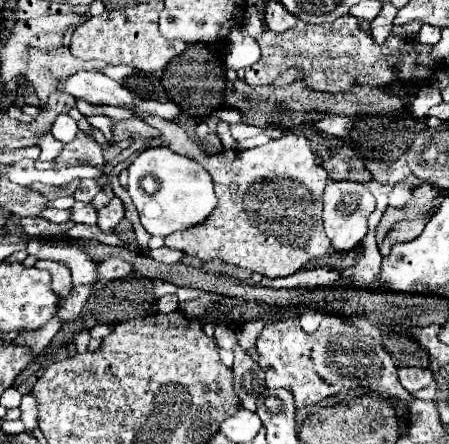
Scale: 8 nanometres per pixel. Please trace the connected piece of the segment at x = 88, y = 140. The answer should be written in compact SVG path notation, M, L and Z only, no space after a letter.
M80 131L78 137L72 143L64 145L64 151L56 159L56 169L70 167L70 165L74 165L78 161L90 163L94 167L102 167L104 165L104 157L102 157L100 145L84 131Z

